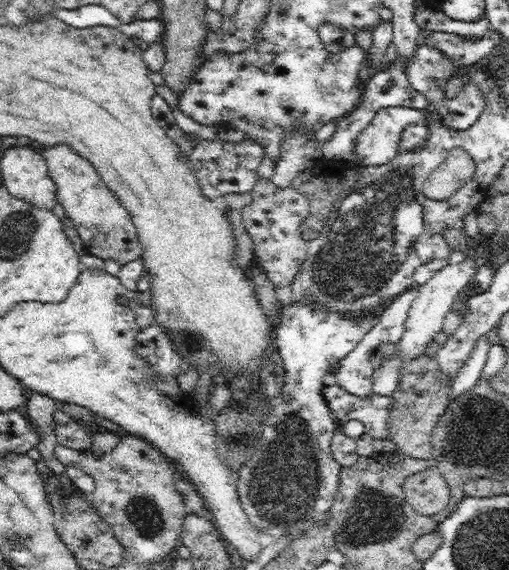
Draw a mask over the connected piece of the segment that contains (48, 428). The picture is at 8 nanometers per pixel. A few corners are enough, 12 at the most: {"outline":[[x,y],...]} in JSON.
{"outline":[[31,391],[23,411],[39,434],[49,473],[66,473],[58,445],[55,399]]}

